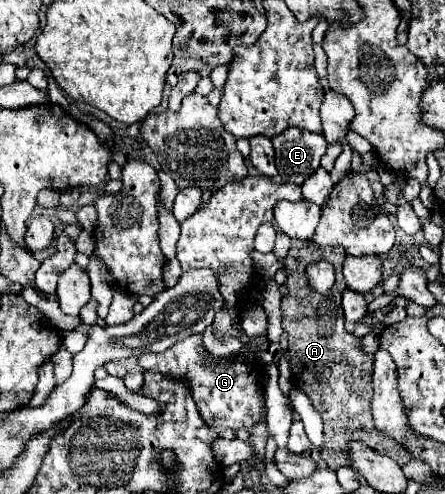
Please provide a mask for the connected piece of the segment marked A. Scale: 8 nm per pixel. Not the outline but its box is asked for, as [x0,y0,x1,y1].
[281,240,409,470]

